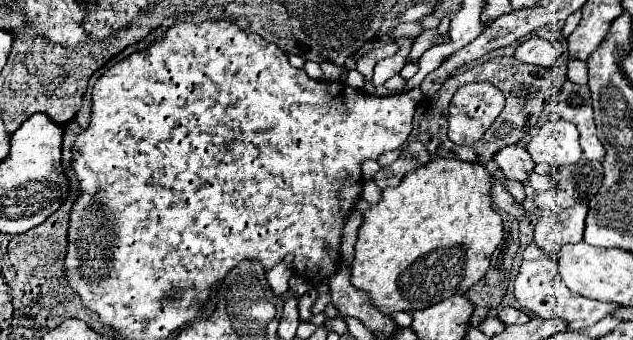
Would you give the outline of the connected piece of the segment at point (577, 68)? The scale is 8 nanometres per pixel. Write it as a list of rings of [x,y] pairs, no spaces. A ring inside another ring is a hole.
[[[570,59],[568,61],[568,79],[580,85],[588,83],[588,73],[586,73],[586,63],[582,63],[580,59]]]

